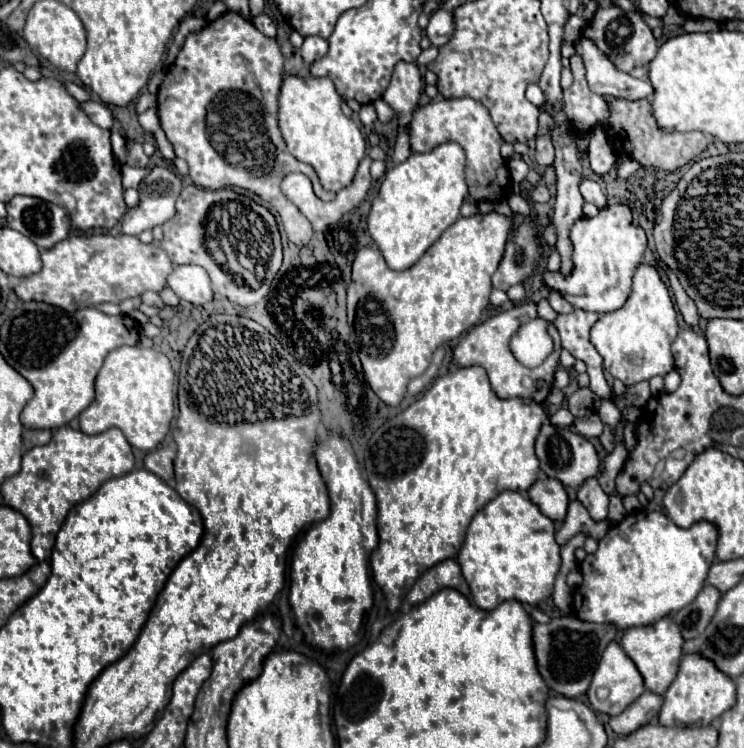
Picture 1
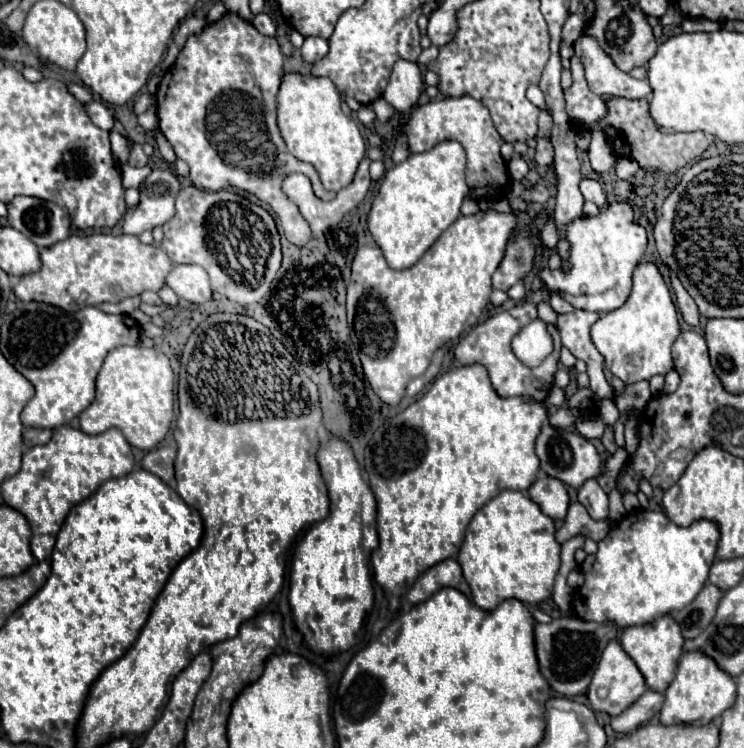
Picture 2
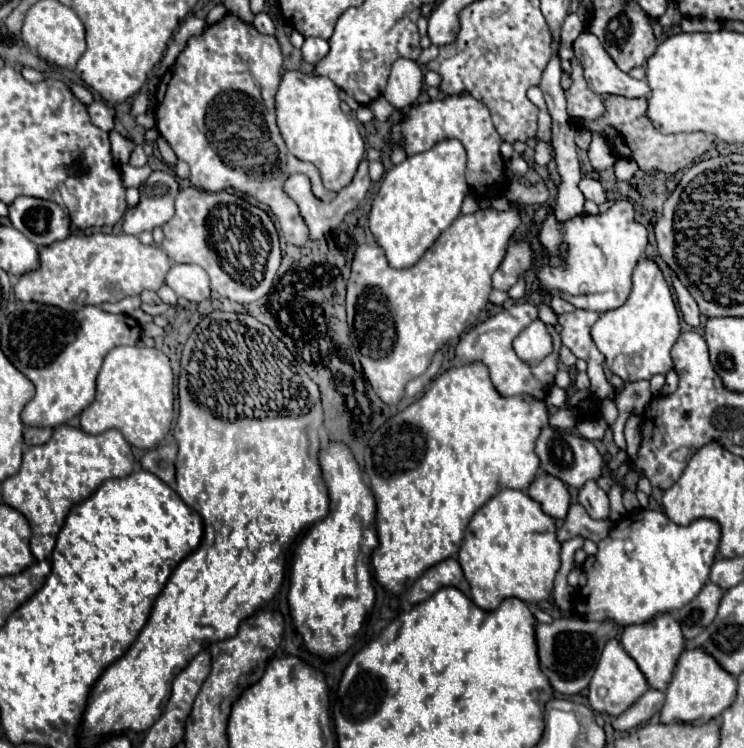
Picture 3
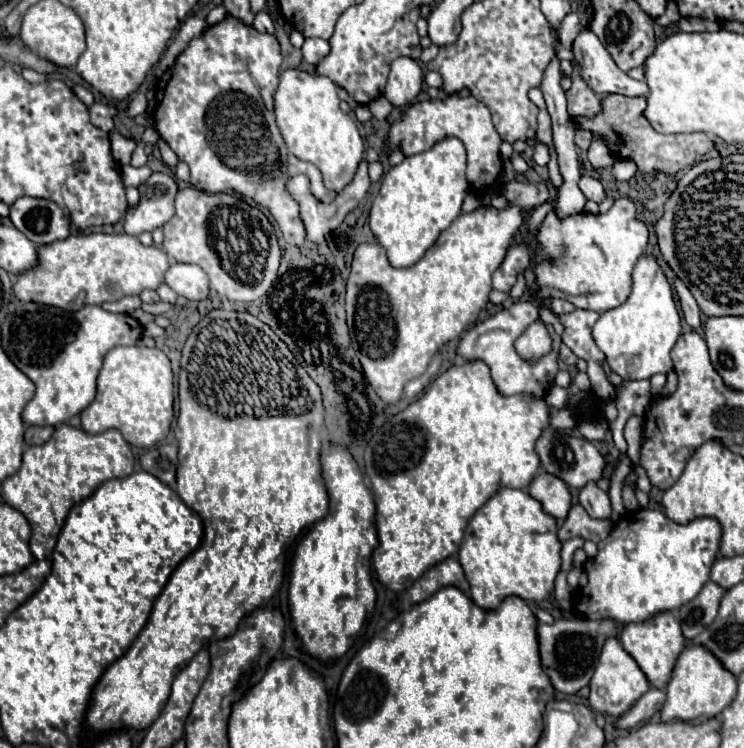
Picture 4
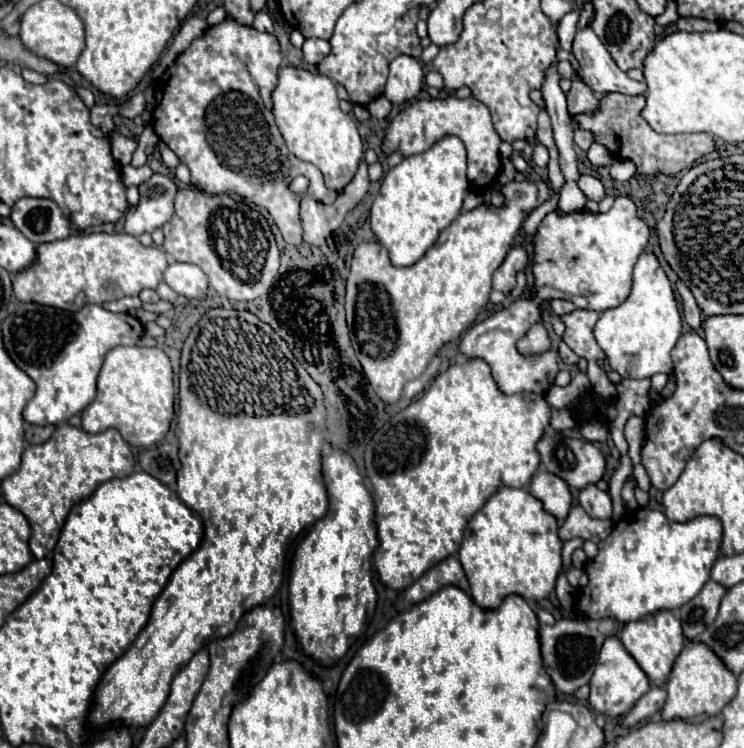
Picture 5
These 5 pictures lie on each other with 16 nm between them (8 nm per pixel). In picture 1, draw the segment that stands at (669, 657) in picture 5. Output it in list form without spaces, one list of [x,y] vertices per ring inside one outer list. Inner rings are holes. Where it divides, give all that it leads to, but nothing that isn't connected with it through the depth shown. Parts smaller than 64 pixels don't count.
[[[662,618],[644,628],[630,628],[622,636],[622,648],[630,656],[630,660],[636,664],[638,672],[642,674],[644,688],[660,696],[668,690],[668,686],[676,678],[680,658],[682,658],[682,644],[684,644],[684,638],[680,636],[680,630],[672,622],[672,618]]]

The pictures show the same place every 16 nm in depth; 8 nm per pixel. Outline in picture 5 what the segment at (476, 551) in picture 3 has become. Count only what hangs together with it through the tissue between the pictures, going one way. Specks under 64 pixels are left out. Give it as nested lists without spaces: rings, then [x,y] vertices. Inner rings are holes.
[[[502,486],[468,522],[464,530],[464,540],[460,544],[458,560],[470,582],[472,600],[480,608],[492,610],[492,608],[498,608],[500,602],[510,594],[518,594],[524,600],[546,598],[554,590],[554,580],[562,568],[560,552],[562,552],[562,542],[558,538],[556,518],[542,508],[542,502],[536,500],[526,490]]]

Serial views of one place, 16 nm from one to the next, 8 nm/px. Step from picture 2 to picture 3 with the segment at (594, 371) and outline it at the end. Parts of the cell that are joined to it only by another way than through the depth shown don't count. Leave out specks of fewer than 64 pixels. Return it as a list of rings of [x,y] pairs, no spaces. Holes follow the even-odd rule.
[[[574,310],[572,314],[560,314],[558,324],[562,328],[562,344],[570,348],[570,352],[576,358],[582,358],[588,364],[588,376],[590,376],[590,390],[600,398],[614,398],[616,392],[608,384],[604,376],[604,356],[598,352],[596,344],[592,342],[590,328],[598,320],[596,312],[588,310]]]

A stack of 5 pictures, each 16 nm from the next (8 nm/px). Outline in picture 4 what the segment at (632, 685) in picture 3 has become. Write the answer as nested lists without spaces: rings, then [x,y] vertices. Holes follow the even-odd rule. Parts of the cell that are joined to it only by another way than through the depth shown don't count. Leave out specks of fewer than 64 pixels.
[[[618,638],[608,640],[608,644],[604,644],[604,650],[600,654],[596,672],[590,680],[590,706],[596,712],[604,712],[608,716],[620,716],[624,714],[644,692],[648,692],[650,684],[644,676],[644,672],[638,668],[636,660],[622,648],[622,644],[618,642]]]

